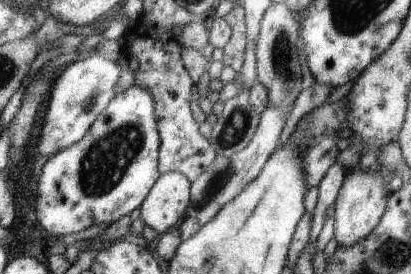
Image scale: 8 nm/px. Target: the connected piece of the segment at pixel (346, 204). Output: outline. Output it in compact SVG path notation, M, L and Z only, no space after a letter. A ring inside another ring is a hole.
M347 170L341 185L337 200L333 206L334 234L337 246L349 248L367 238L380 224L381 217L385 214L387 196L391 194L389 186L385 184L384 174L373 174L367 170Z

